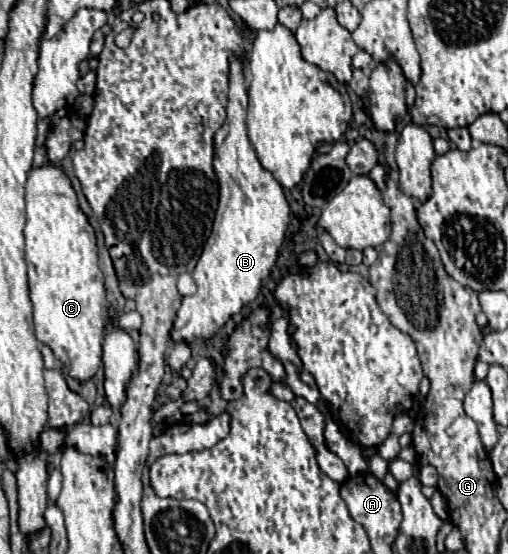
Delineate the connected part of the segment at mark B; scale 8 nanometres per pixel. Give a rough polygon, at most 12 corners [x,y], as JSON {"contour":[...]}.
{"contour":[[233,57],[215,135],[219,207],[175,343],[213,337],[257,299],[291,211],[247,137]]}

